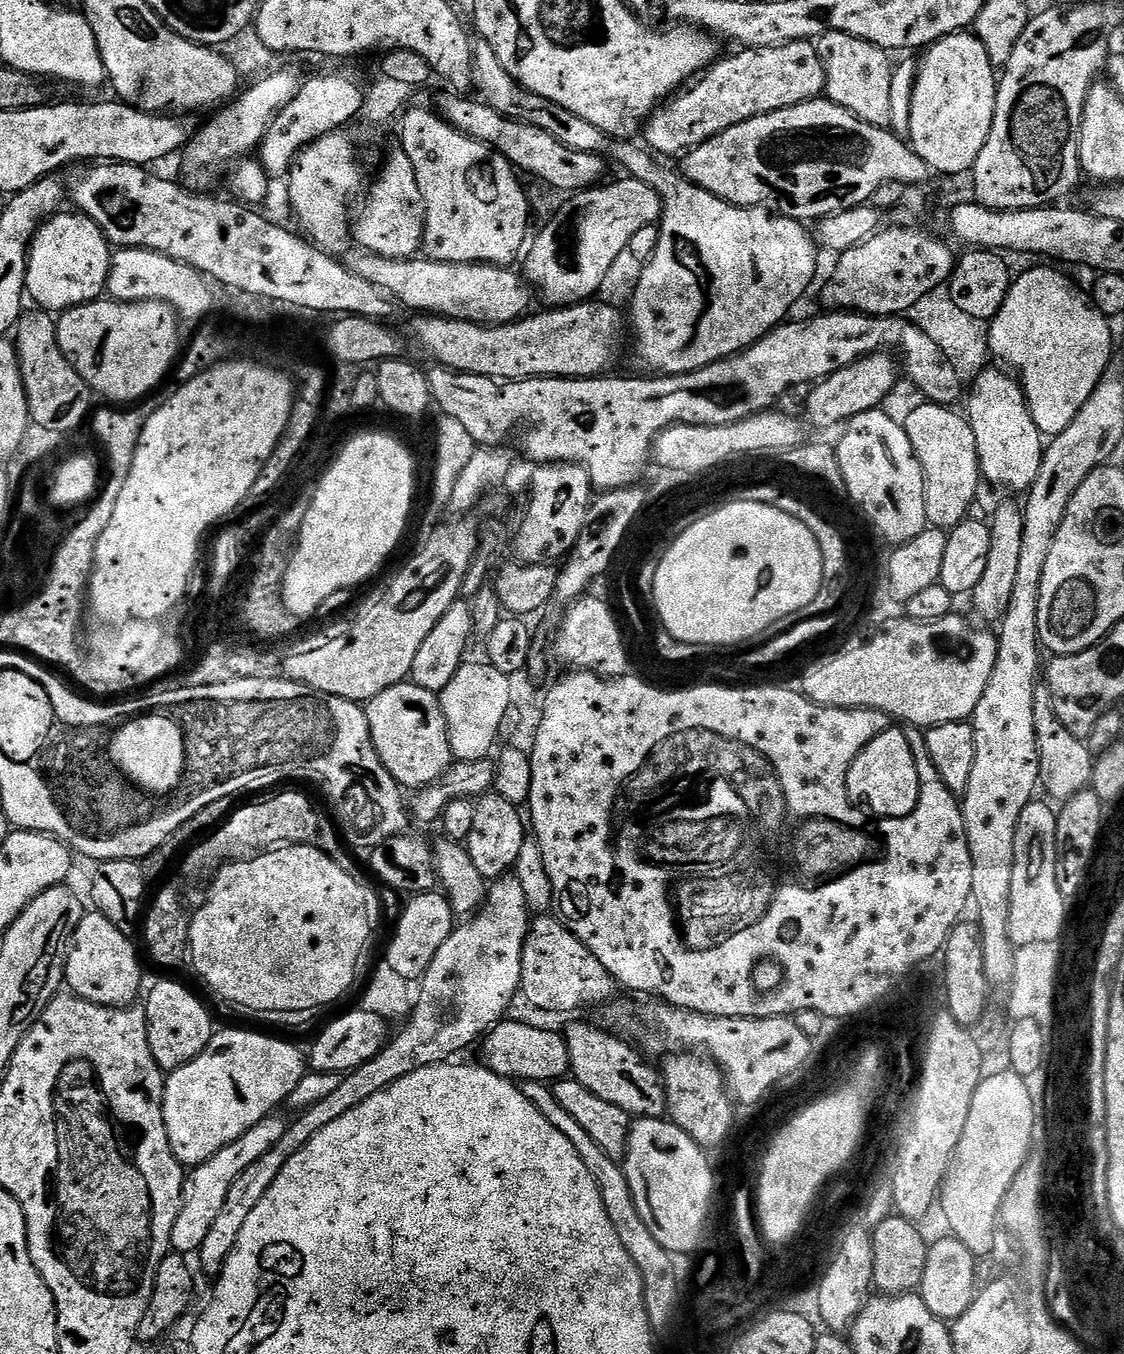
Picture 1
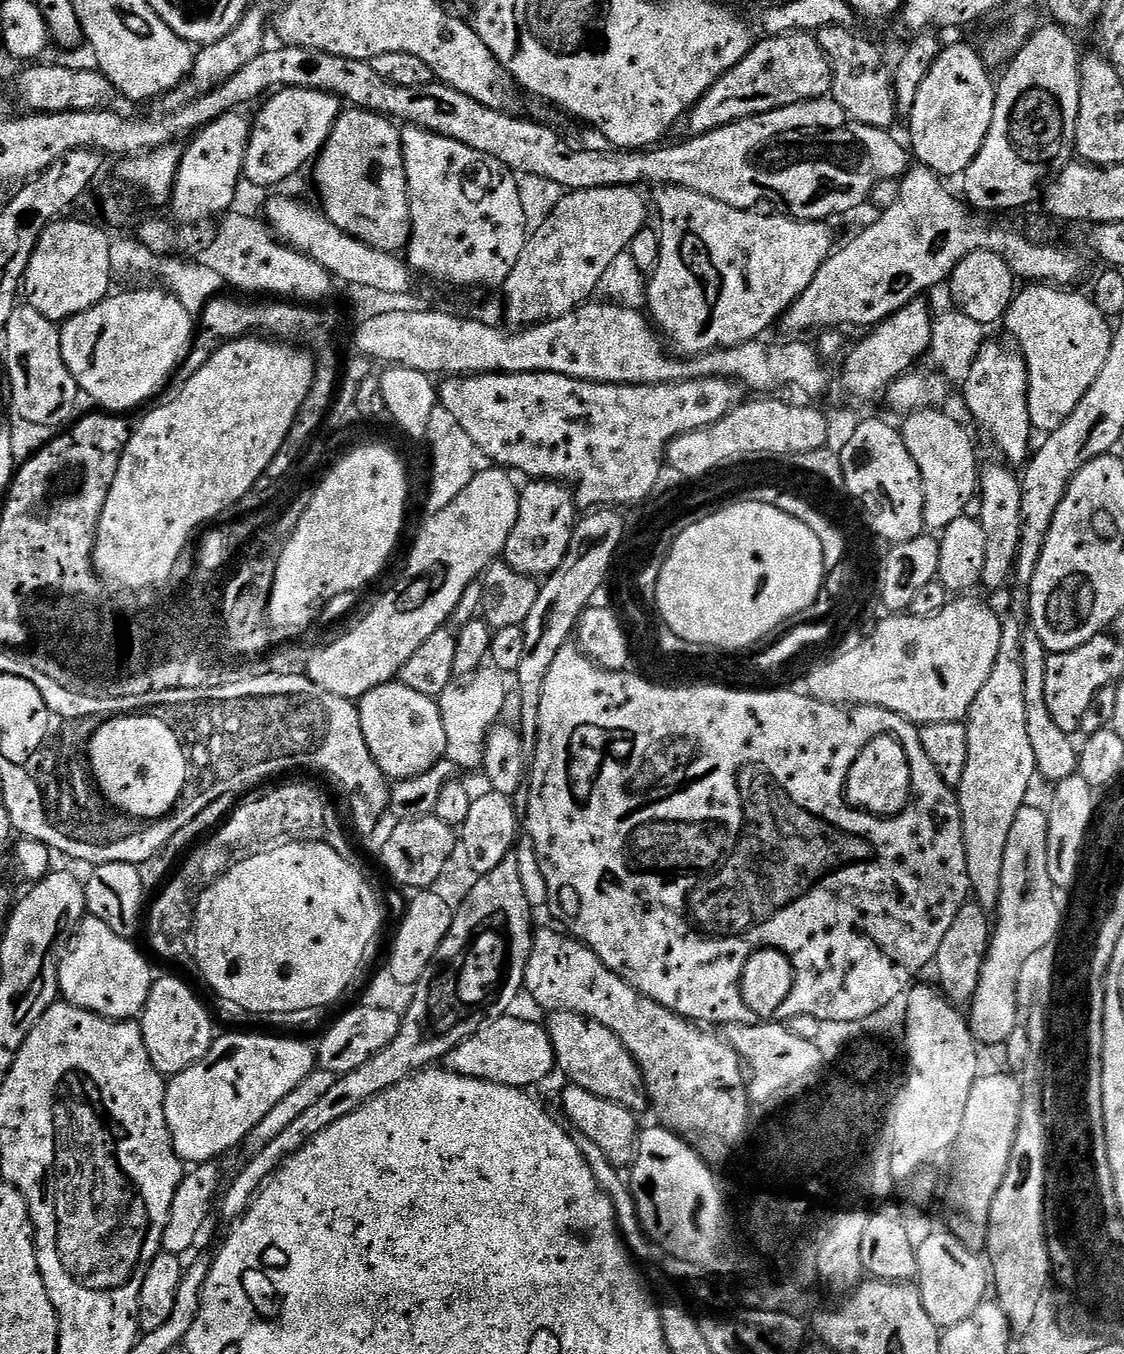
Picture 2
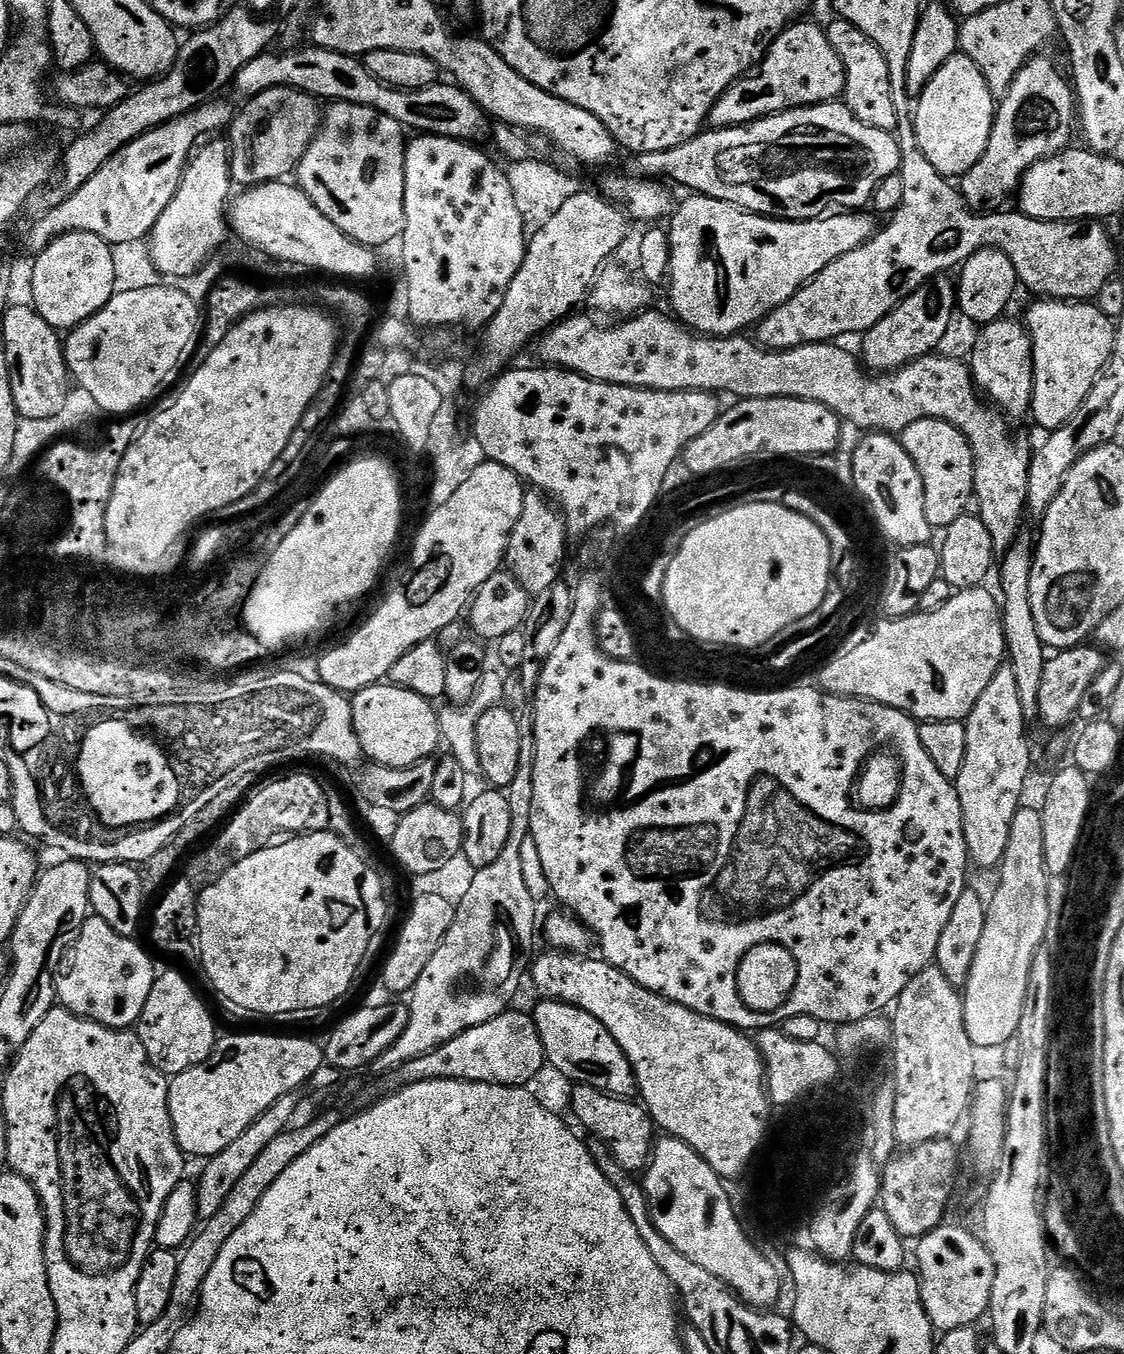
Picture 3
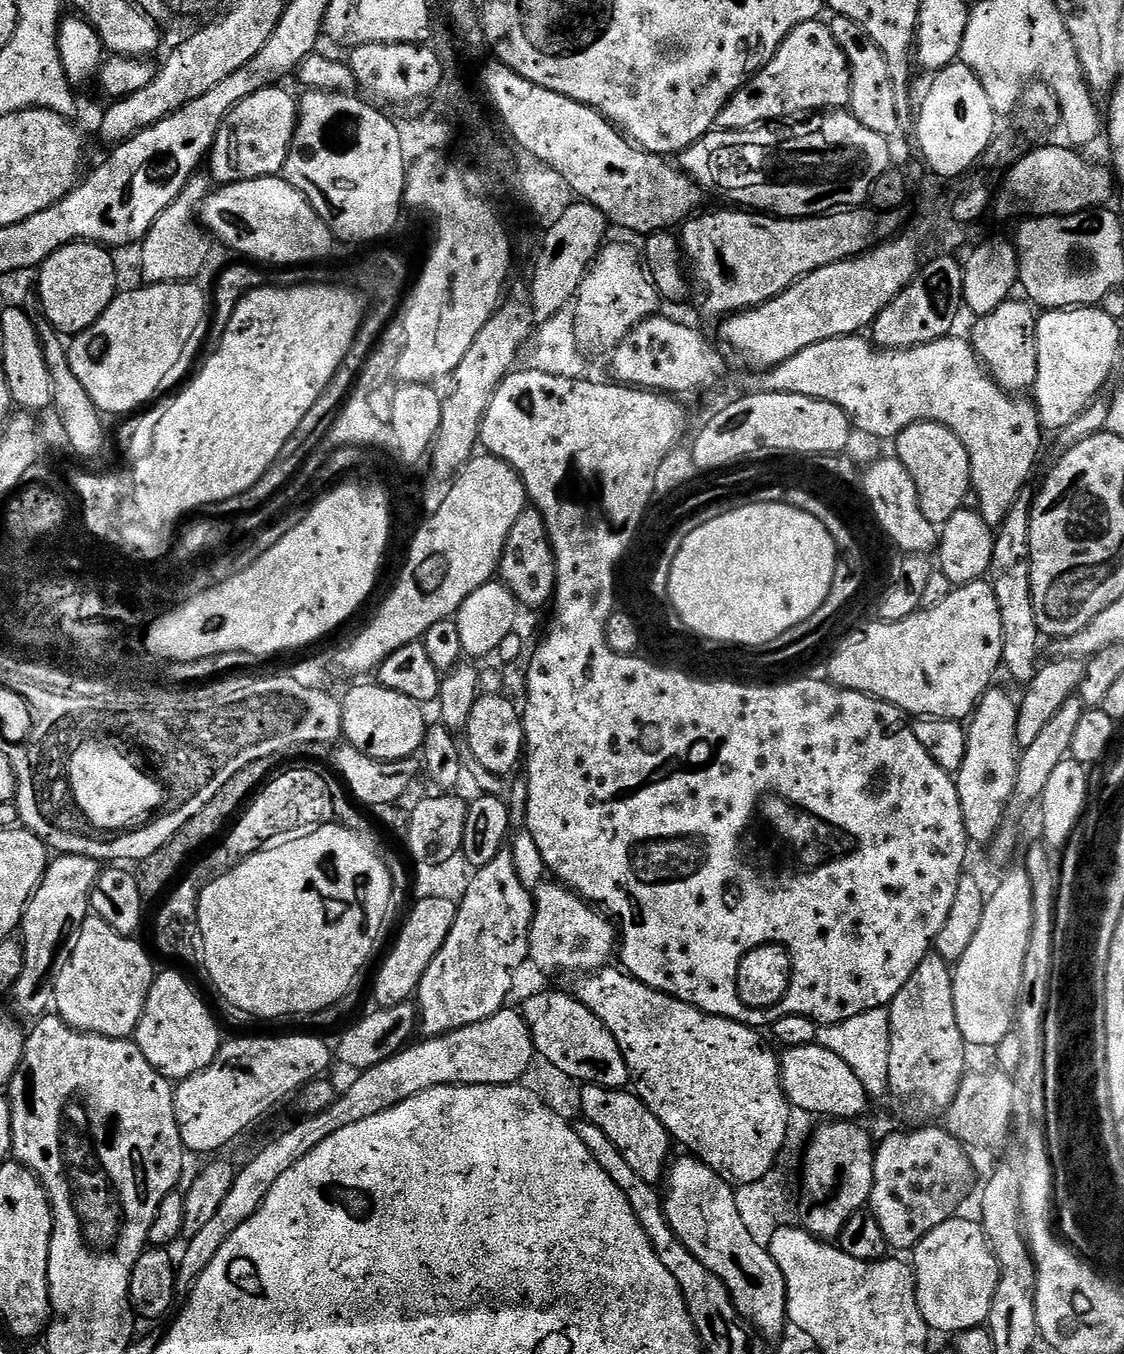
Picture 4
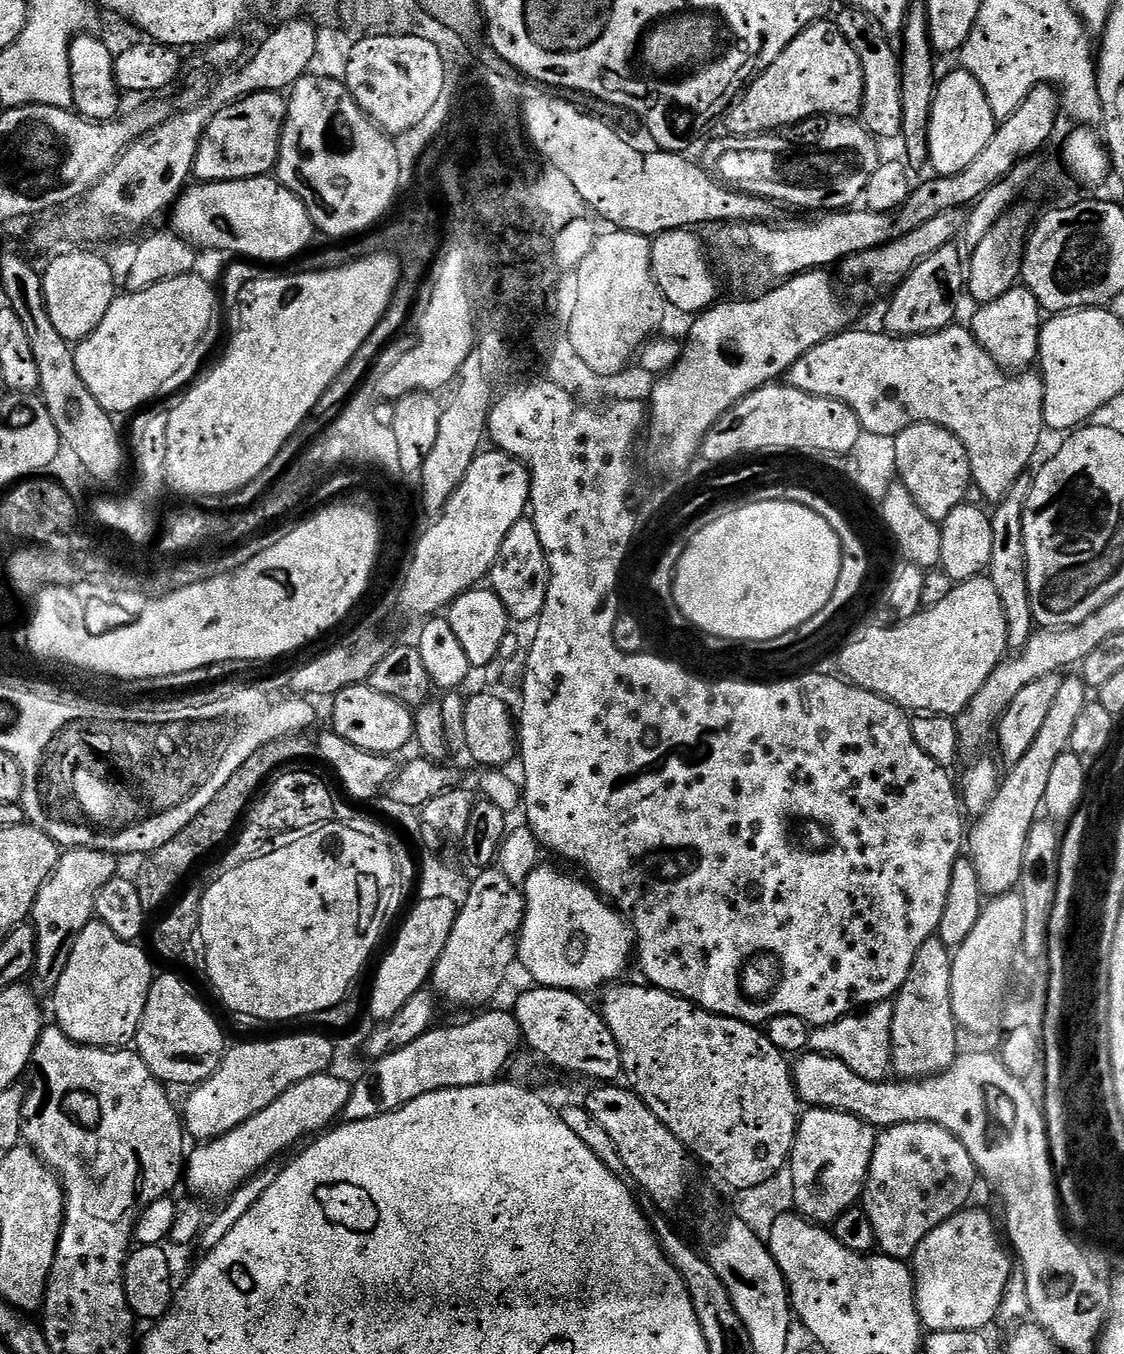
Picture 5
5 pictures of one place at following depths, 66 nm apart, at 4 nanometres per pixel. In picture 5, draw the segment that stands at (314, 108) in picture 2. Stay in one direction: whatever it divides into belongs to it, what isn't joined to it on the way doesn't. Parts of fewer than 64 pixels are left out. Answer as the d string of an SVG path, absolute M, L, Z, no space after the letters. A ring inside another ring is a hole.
M255 92L214 114L200 139L192 176L200 182L217 184L223 180L249 180L252 176L269 175L276 167L286 108L281 93Z

